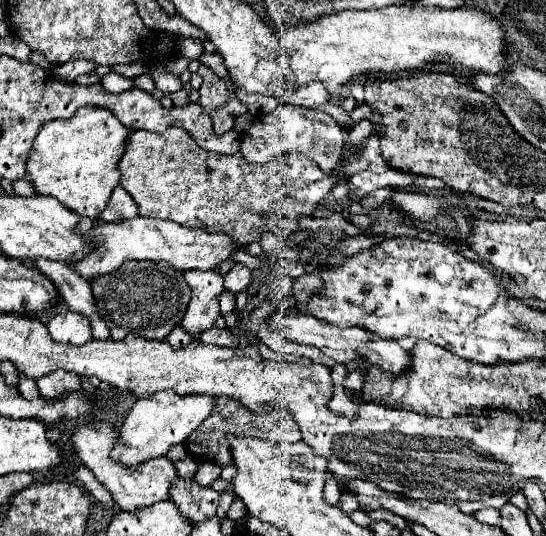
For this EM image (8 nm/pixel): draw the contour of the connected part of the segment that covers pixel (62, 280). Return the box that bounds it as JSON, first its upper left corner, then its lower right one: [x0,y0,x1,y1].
[36,258,110,340]

